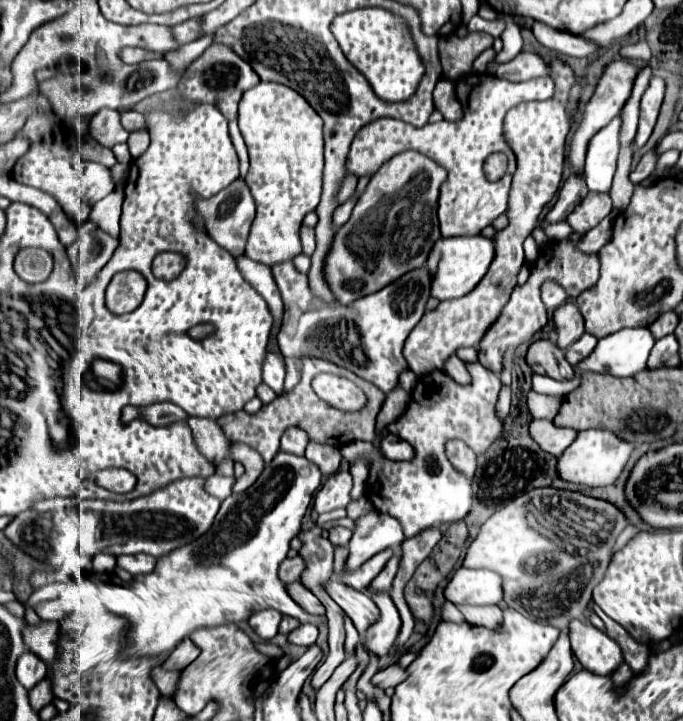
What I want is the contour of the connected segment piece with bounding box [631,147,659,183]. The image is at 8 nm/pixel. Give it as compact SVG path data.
M653 147L649 153L645 153L641 157L641 161L635 167L635 171L631 171L631 181L639 183L639 181L647 179L649 175L653 175L655 169L657 169L657 159L659 159L659 153L657 153L657 147Z

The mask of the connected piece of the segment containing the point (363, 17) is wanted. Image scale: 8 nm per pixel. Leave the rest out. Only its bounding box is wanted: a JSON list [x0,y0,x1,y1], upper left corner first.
[331,9,425,101]

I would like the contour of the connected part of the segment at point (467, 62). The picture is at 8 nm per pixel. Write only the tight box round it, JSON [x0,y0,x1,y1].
[439,33,493,77]

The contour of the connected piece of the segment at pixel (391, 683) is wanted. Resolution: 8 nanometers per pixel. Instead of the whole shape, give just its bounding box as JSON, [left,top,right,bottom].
[371,665,407,689]

